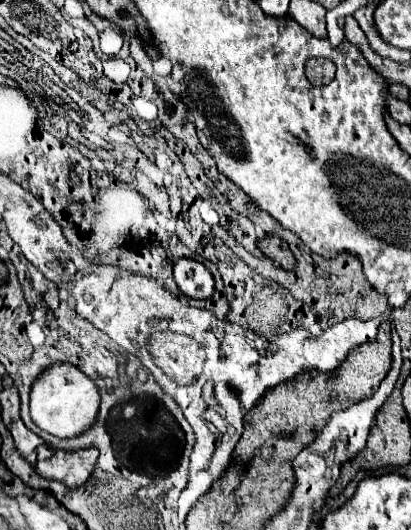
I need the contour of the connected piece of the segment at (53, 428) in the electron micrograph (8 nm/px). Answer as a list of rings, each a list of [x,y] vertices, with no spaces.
[[[50,364],[34,380],[30,390],[30,418],[36,422],[36,426],[58,438],[78,436],[88,426],[92,426],[96,420],[98,404],[100,394],[96,384],[72,364]]]

